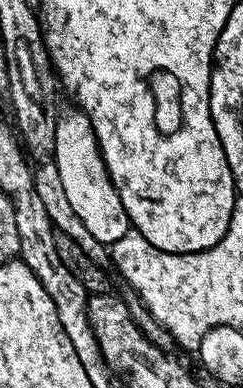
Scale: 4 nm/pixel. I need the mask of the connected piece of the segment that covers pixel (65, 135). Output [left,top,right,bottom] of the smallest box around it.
[53,106,132,245]

